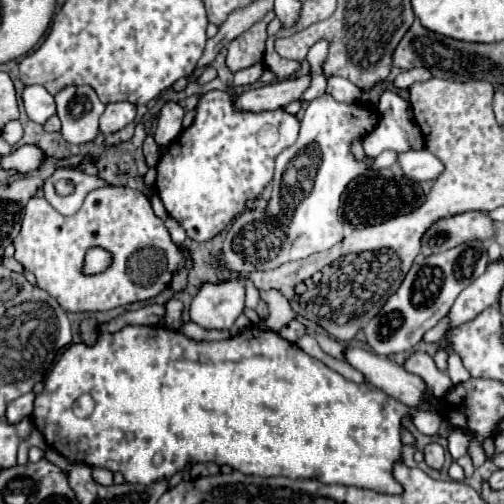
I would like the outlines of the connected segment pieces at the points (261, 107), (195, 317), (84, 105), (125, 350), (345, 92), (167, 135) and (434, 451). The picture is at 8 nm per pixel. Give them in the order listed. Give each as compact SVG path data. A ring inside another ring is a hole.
M301 75L295 79L283 79L283 81L273 81L265 87L259 89L249 89L243 91L235 97L235 109L239 111L273 111L279 107L285 107L287 103L295 101L301 97L301 93L309 87L311 75Z
M237 279L207 283L191 303L191 321L203 329L231 329L243 313L245 285Z
M69 85L65 89L61 89L55 95L55 103L57 103L57 115L63 123L61 135L65 141L69 143L89 143L95 139L95 135L99 133L99 117L105 111L105 105L99 101L97 93L89 87L89 85Z
M129 325L129 329L121 329L121 333L107 333L103 331L97 345L87 347L87 345L69 345L63 355L59 357L59 361L55 363L53 371L47 375L45 379L45 389L41 395L37 395L35 399L35 409L33 409L33 423L35 427L39 427L39 431L43 433L45 441L55 447L61 455L65 455L69 461L73 461L77 457L85 459L87 465L91 467L107 467L111 471L121 471L125 473L125 479L129 483L143 483L143 485L151 485L161 477L171 477L173 473L177 473L179 469L183 469L187 463L205 463L205 461L213 461L217 465L231 465L233 469L245 473L245 475L261 475L261 477L275 477L275 475L283 475L289 479L319 479L325 485L353 485L353 487L361 487L361 489L371 489L377 493L387 493L387 495L401 495L403 487L401 483L393 477L393 465L397 461L401 461L401 453L403 453L403 443L401 443L401 417L409 413L413 417L413 423L416 428L423 434L433 436L439 433L441 425L441 416L431 411L419 411L401 405L397 399L389 397L387 393L369 387L367 383L353 383L347 381L343 375L339 375L337 371L329 369L325 363L321 363L319 359L307 355L305 351L301 351L295 343L289 343L287 339L271 333L271 331L263 331L257 327L247 327L241 335L233 337L233 339L225 339L225 341L193 341L187 339L181 331L169 331L165 327L145 327L145 329L133 329L133 325ZM89 393L95 401L95 409L89 417L79 419L73 413L73 401L83 395Z
M343 77L327 79L327 93L341 103L359 103L361 99L361 91L349 79Z
M165 103L159 119L157 119L157 131L155 131L155 141L159 145L171 143L179 131L181 131L181 121L183 121L185 111L177 103Z
M429 443L429 445L425 445L423 453L425 453L425 463L427 463L429 467L433 467L433 469L441 469L445 449L443 449L439 443Z

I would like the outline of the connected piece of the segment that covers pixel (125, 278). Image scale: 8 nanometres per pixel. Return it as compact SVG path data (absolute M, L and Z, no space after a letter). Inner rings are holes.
M103 169L101 177L111 181L111 187L91 191L85 197L83 207L71 217L57 213L45 197L29 199L29 203L25 207L21 231L13 241L15 259L35 275L37 285L41 289L45 289L51 297L55 297L65 311L97 313L97 311L115 309L115 307L121 307L121 305L127 305L133 301L151 299L169 287L173 273L183 267L185 257L187 257L187 253L171 241L163 219L159 219L153 213L151 203L149 203L147 195L141 191L143 187L139 185L139 181L133 181L129 173L123 177L125 181L117 181L117 175L113 177L109 173L109 169ZM89 245L101 245L113 253L113 265L109 267L109 271L99 273L97 277L85 277L81 273L81 261L83 261L85 249L89 249Z

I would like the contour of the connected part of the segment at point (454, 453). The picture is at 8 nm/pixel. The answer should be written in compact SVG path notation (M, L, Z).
M455 429L451 435L449 435L449 453L453 459L459 459L461 455L467 453L467 447L469 447L469 441L471 441L471 435L465 431L465 429Z

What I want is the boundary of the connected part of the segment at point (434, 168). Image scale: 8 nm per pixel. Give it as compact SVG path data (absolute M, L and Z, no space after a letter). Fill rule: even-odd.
M427 149L397 153L397 165L413 181L431 181L437 179L437 173L441 173L441 161L437 161L437 157L433 157Z

